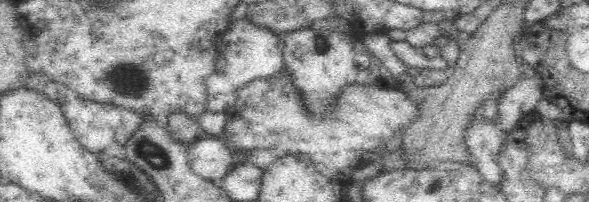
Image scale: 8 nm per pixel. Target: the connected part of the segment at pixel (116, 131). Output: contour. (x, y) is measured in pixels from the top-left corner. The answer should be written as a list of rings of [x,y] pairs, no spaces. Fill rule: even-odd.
[[[31,76],[25,85],[35,86],[37,90],[46,92],[49,98],[61,104],[73,138],[93,154],[103,153],[103,150],[111,145],[124,147],[128,144],[128,140],[134,137],[134,134],[141,132],[148,123],[143,115],[110,104],[91,102],[79,97],[77,93],[66,89],[63,85],[47,80],[47,78]]]

